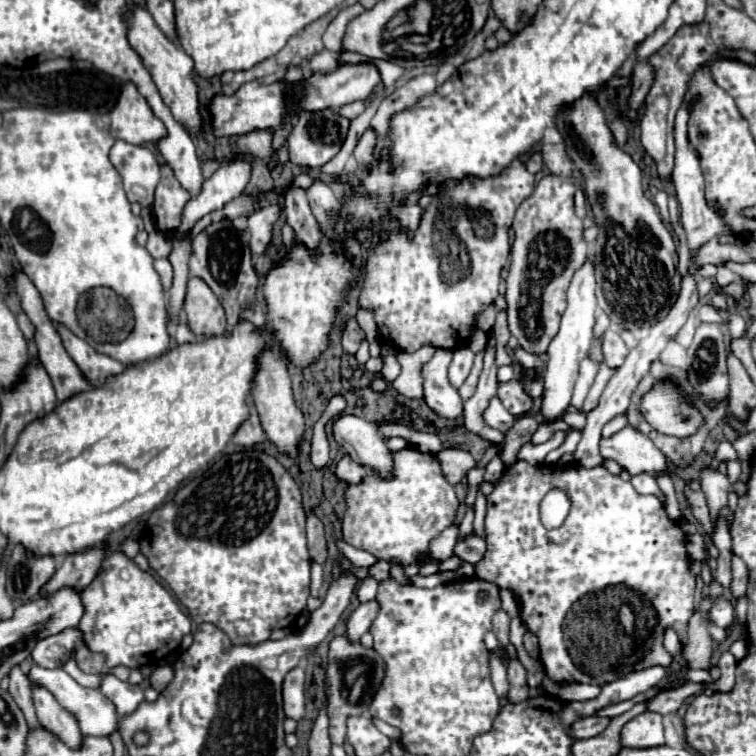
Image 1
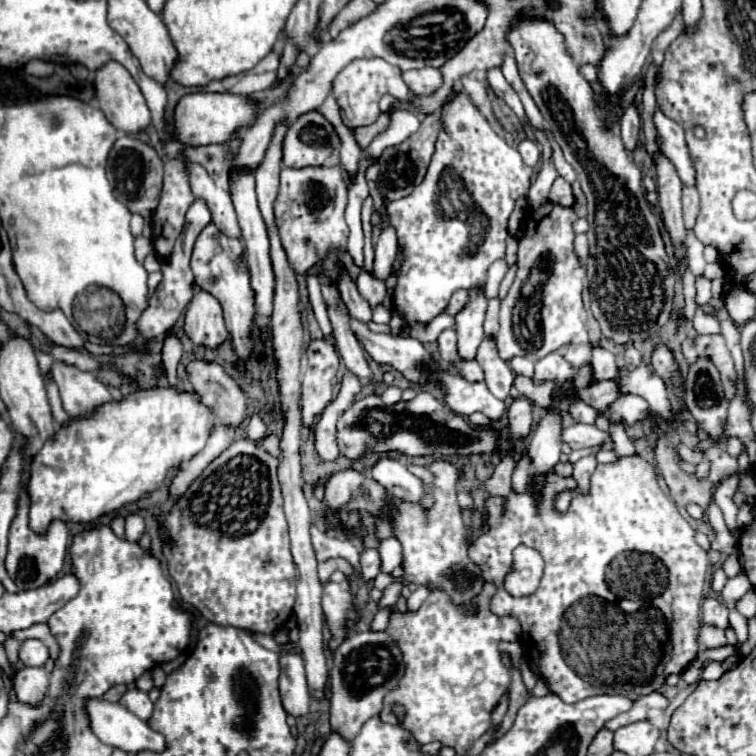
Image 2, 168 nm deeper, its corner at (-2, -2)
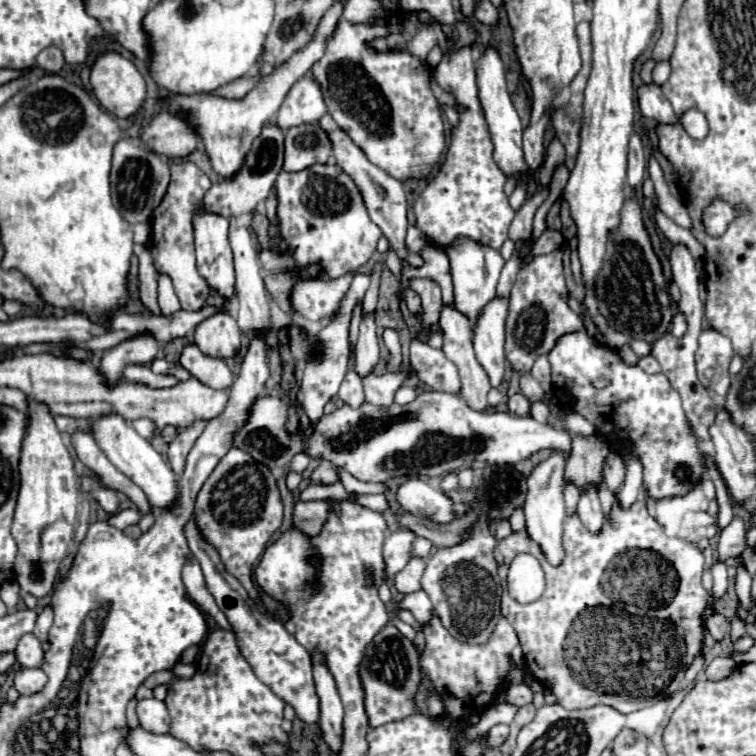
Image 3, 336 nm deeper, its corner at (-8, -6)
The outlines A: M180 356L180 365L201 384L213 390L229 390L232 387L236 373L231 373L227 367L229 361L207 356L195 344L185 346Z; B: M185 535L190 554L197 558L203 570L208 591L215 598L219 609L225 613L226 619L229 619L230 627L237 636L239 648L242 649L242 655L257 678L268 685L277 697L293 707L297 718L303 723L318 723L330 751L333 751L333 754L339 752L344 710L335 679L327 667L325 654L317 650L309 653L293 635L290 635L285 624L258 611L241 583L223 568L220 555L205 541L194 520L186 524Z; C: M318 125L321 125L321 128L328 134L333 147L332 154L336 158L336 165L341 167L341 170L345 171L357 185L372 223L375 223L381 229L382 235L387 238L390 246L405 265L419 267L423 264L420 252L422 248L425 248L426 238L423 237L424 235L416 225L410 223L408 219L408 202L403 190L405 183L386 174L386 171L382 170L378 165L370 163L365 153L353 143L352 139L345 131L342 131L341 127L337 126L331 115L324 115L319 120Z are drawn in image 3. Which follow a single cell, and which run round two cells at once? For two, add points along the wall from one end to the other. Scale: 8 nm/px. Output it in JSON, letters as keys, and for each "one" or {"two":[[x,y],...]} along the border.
{"A":"one","B":{"two":[[310,653],[311,674],[318,698],[318,722]]},"C":{"two":[[411,223],[406,231],[404,246],[408,251],[419,254]]}}

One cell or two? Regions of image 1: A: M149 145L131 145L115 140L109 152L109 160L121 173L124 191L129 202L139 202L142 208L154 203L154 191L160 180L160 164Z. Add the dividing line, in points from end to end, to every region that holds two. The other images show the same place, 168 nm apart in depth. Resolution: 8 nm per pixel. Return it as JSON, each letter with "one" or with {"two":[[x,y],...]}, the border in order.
{"A":"one"}

